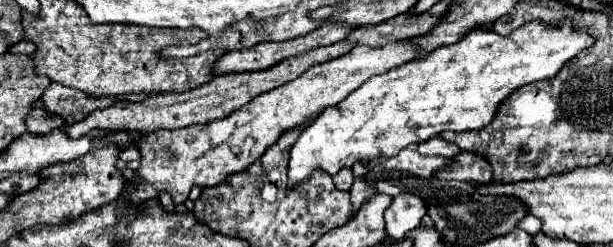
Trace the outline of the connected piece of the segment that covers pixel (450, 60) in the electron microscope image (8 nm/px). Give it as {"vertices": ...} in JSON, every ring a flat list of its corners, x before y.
{"vertices":[[568,20,560,28,544,26,542,22,528,22,508,36,500,36,492,30,472,30,460,42,436,48,436,52,432,52,428,58,418,58,386,74,372,76,346,100,326,108,310,126,300,132,296,144,292,144,288,152,288,188,306,182,318,170,334,176,340,168,352,168,352,164,360,160,372,160,380,154,396,156,396,152,402,148,426,142,444,130,484,128,496,114,500,100,504,100,512,90,556,76,568,60,590,46,592,38,588,34,574,32]]}

